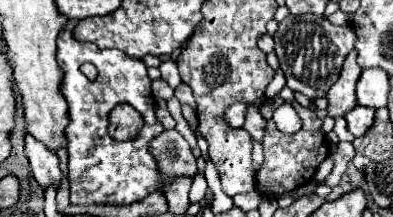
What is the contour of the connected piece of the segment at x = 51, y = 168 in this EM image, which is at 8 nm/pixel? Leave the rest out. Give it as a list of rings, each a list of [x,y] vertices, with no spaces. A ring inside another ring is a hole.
[[[29,133],[25,135],[25,157],[29,159],[35,181],[45,189],[51,183],[61,183],[61,169],[57,155],[47,149],[41,141],[33,139]]]

